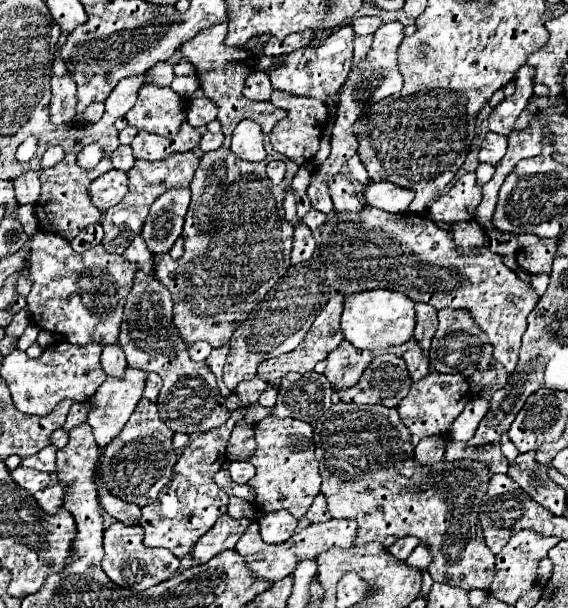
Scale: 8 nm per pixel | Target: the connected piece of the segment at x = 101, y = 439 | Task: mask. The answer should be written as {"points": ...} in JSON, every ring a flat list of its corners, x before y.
{"points":[[127,366,121,378,111,378,111,376,109,376,109,378,99,386,99,390,95,392,95,396,91,398,91,404,95,406,95,410,89,414,89,420,87,420,89,426,93,428,93,436,95,436,97,444,99,444,99,448,101,448,101,446,107,446,107,442,111,442,111,438,115,438,115,434,119,434,119,430,125,426,127,418,129,418,131,412,135,410,135,406,137,406,137,402,139,402,141,396,149,398,151,402,157,402,159,390,161,390,161,378,159,378,159,374,155,374,155,372,149,372,149,374,147,374,145,370,129,368,129,366]]}

